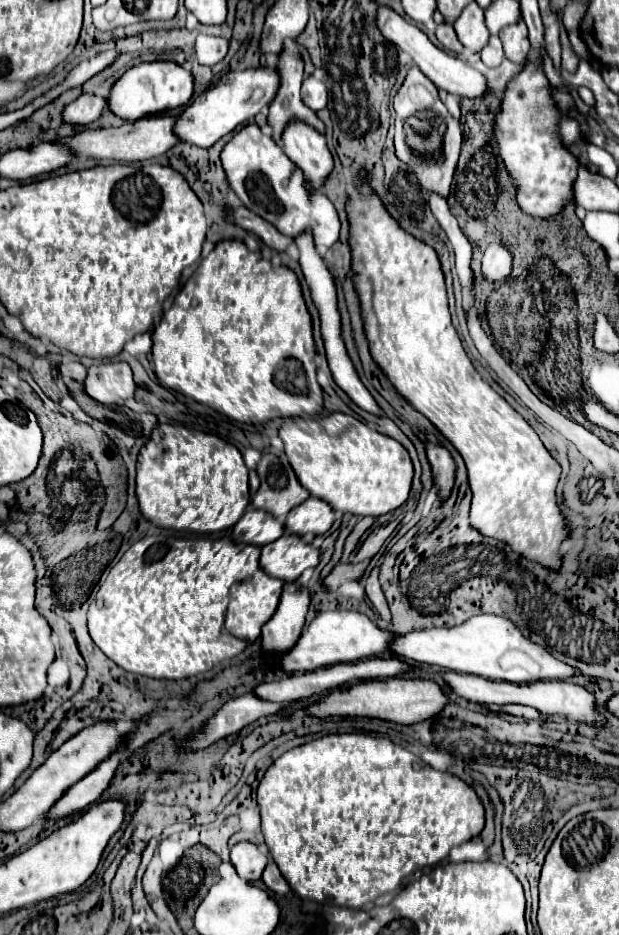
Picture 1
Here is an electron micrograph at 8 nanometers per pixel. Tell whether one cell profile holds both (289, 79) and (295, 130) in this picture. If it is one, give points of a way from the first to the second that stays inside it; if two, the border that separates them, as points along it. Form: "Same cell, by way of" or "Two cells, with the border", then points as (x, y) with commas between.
Two cells, with the border (280, 143), (282, 133), (284, 132), (286, 125), (292, 119), (301, 119), (302, 121), (308, 123), (308, 125), (315, 127), (319, 132), (322, 133)

